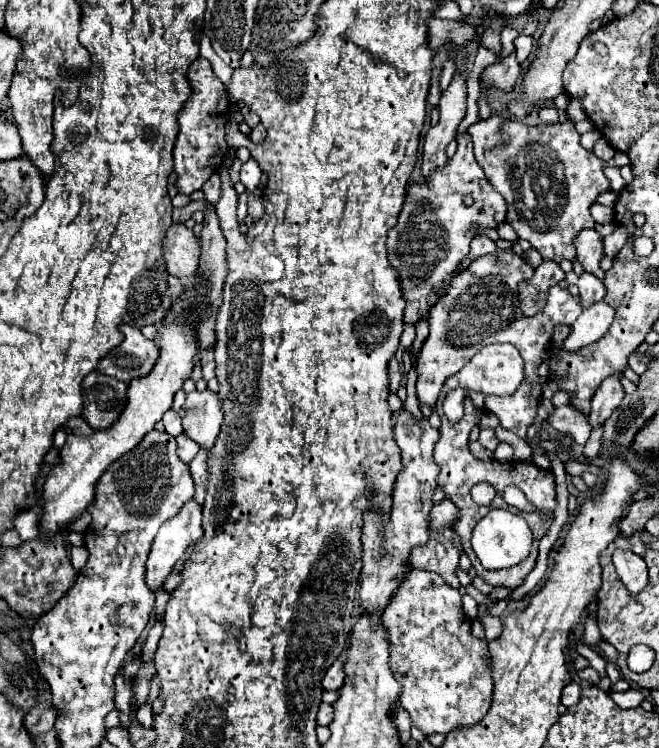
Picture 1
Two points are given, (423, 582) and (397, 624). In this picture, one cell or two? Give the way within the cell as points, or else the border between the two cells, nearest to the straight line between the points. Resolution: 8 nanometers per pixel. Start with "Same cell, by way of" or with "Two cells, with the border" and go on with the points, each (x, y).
Same cell, by way of (417, 588), (392, 614)

